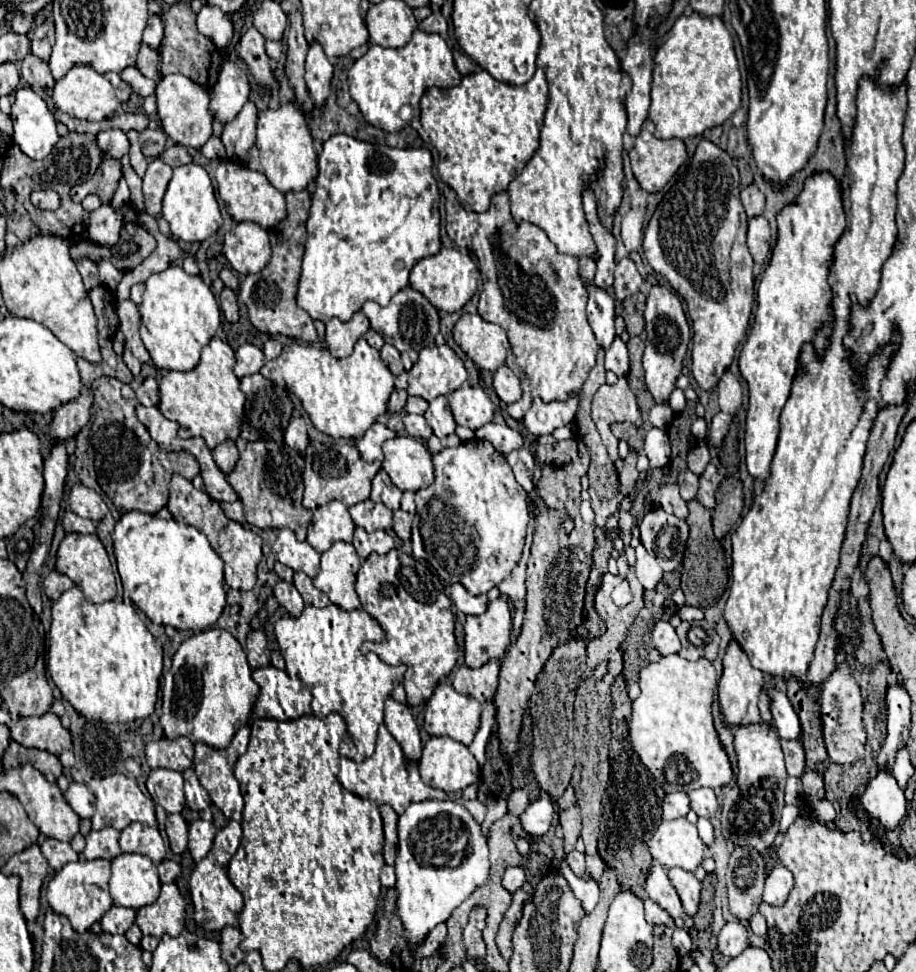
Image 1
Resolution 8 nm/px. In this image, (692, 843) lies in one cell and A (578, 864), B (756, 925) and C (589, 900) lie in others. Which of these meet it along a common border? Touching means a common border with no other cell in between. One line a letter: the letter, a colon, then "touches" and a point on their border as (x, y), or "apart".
A: apart
B: apart
C: apart

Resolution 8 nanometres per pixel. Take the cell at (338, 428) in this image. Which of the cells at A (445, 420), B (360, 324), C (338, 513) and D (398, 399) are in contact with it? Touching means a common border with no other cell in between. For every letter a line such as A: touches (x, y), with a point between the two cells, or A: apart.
A: apart
B: touches (341, 357)
C: apart
D: touches (388, 399)

